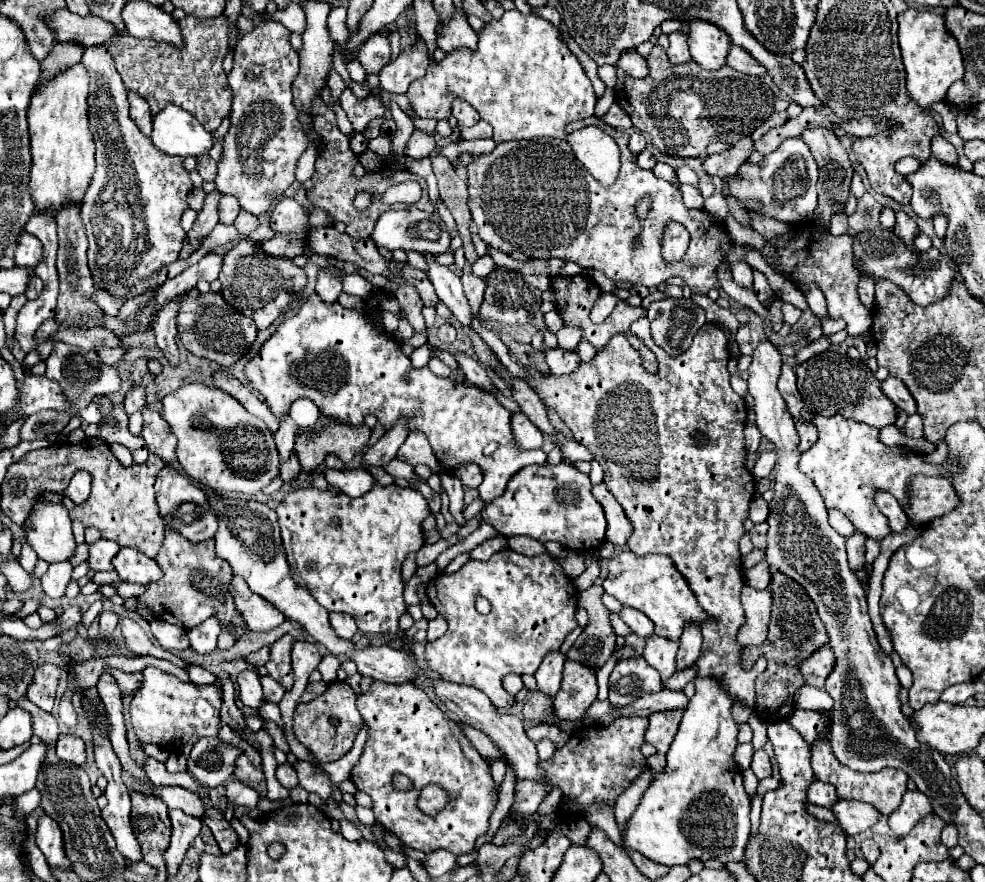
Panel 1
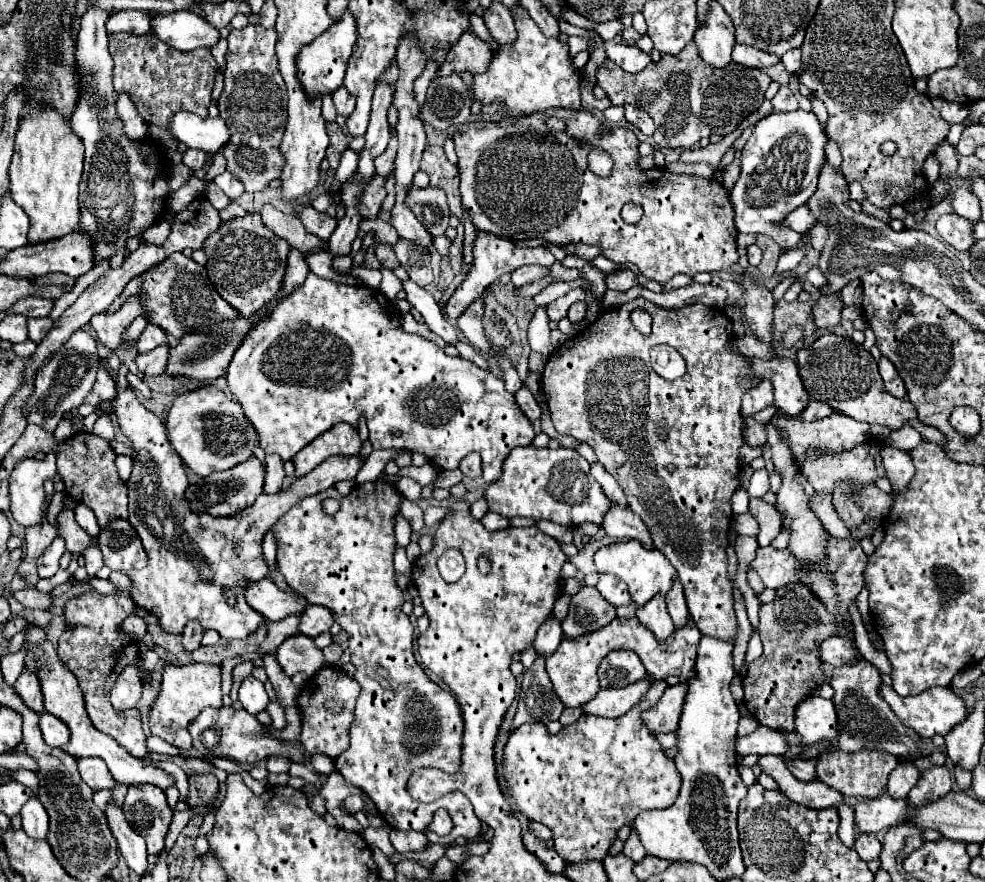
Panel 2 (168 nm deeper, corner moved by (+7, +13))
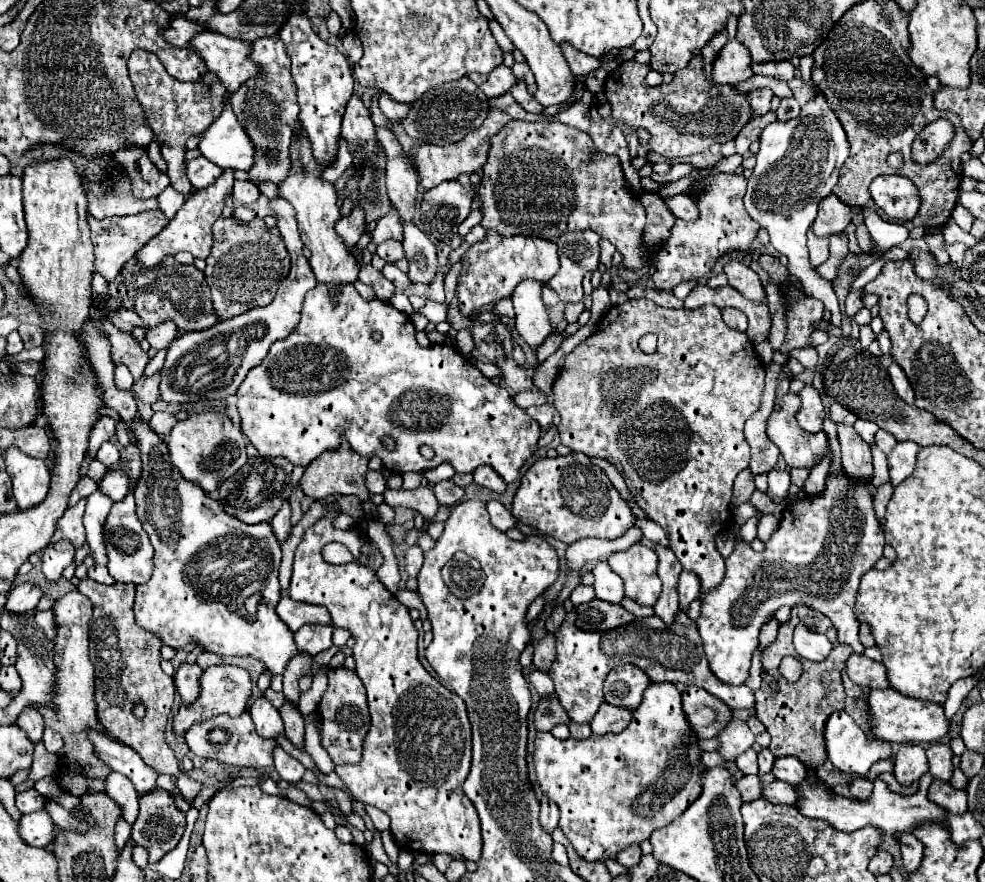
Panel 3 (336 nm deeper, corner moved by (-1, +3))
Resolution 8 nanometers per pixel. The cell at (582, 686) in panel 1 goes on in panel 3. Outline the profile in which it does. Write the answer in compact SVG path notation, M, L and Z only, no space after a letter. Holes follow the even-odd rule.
M567 613L555 639L557 639L557 659L549 671L549 677L555 683L555 693L563 709L575 723L589 723L593 719L593 713L603 703L603 681L607 673L621 663L633 663L641 667L653 683L681 681L687 687L689 685L703 687L711 695L725 701L725 705L731 709L755 707L755 695L747 685L731 687L721 683L711 673L703 653L701 635L697 633L697 625L685 613L677 613L675 623L671 627L665 627L665 623L659 617L647 617L635 619L625 627L617 627L605 633L587 633L577 629L575 613Z

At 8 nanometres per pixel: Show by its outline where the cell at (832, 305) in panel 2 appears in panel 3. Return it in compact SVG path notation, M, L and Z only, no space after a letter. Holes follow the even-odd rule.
M851 291L849 295L847 295L847 299L845 299L845 315L847 317L855 317L855 313L863 307L863 303L861 303L861 293L863 291Z

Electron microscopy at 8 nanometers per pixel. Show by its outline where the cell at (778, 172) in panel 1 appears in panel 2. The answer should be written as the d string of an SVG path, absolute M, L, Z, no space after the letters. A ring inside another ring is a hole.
M771 111L763 117L743 147L741 177L731 191L737 229L741 233L763 233L781 247L795 247L801 235L781 223L815 193L817 177L825 163L825 145L825 129L813 111Z

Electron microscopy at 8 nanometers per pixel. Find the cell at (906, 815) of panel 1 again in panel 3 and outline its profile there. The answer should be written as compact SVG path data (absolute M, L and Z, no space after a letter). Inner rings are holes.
M905 745L899 749L895 757L895 779L903 787L911 787L917 783L929 769L925 749L921 745Z

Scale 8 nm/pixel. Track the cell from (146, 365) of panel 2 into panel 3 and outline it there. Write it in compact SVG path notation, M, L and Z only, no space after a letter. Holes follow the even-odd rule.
M155 373L151 377L139 377L135 379L133 385L133 393L143 401L143 403L155 403L159 399L159 383L161 383L161 375Z

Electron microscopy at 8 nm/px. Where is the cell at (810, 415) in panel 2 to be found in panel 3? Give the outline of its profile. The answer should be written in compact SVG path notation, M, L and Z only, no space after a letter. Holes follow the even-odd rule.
M837 403L831 405L829 419L831 419L833 423L845 423L845 425L853 425L853 423L857 421L857 417L855 417L851 411L847 411L845 407L841 407L841 405L837 405Z

